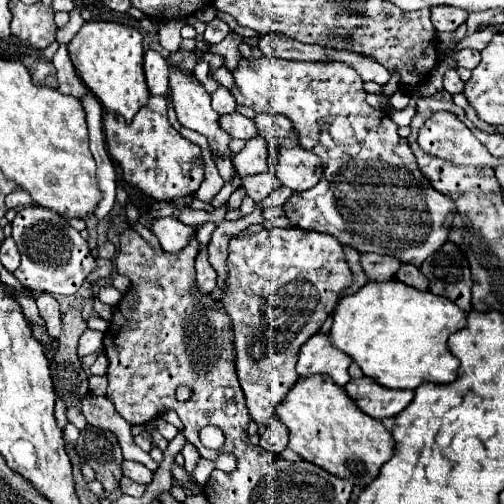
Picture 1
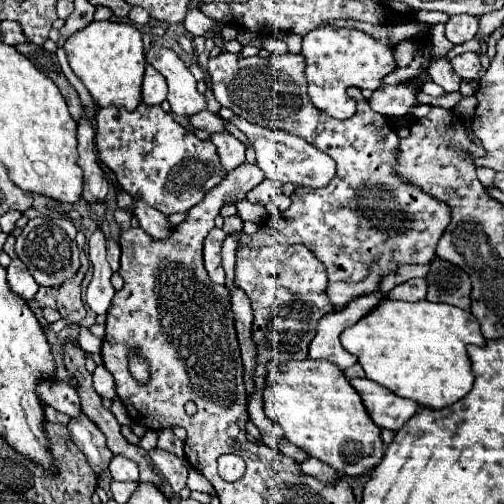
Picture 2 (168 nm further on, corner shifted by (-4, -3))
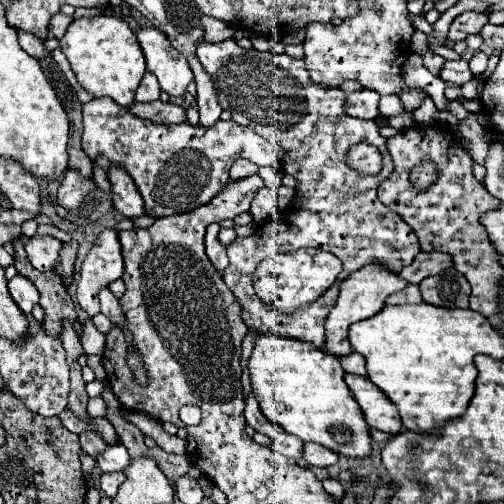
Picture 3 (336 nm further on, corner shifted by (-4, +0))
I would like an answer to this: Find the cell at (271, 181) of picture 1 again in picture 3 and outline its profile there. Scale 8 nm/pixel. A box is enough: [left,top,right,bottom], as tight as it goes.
[250,187,276,225]

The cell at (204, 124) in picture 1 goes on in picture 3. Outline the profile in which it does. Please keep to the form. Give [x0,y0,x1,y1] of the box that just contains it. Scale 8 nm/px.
[136,27,194,99]

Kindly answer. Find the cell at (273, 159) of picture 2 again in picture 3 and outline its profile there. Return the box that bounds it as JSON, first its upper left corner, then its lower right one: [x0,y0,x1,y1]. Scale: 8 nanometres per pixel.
[82,97,284,217]

